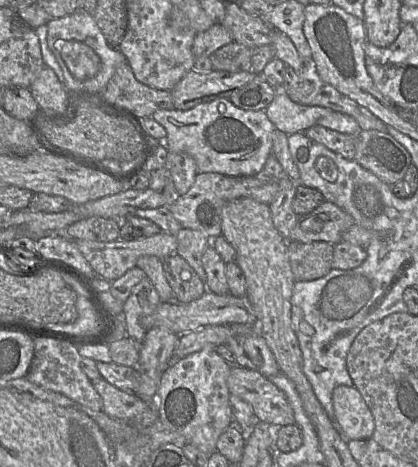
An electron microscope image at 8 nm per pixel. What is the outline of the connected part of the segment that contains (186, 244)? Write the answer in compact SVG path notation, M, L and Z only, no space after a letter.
M188 228L180 229L176 238L177 254L188 262L199 278L205 283L206 272L202 265L202 255L210 246L210 238L198 230Z

